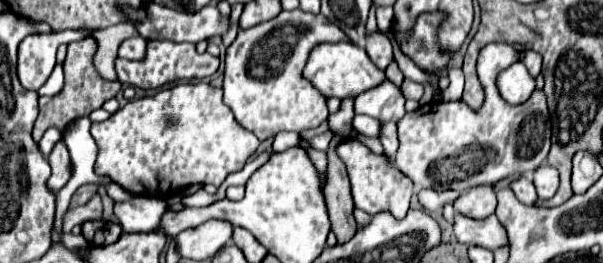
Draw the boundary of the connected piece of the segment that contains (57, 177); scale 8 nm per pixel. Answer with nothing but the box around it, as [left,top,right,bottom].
[47,140,73,192]

